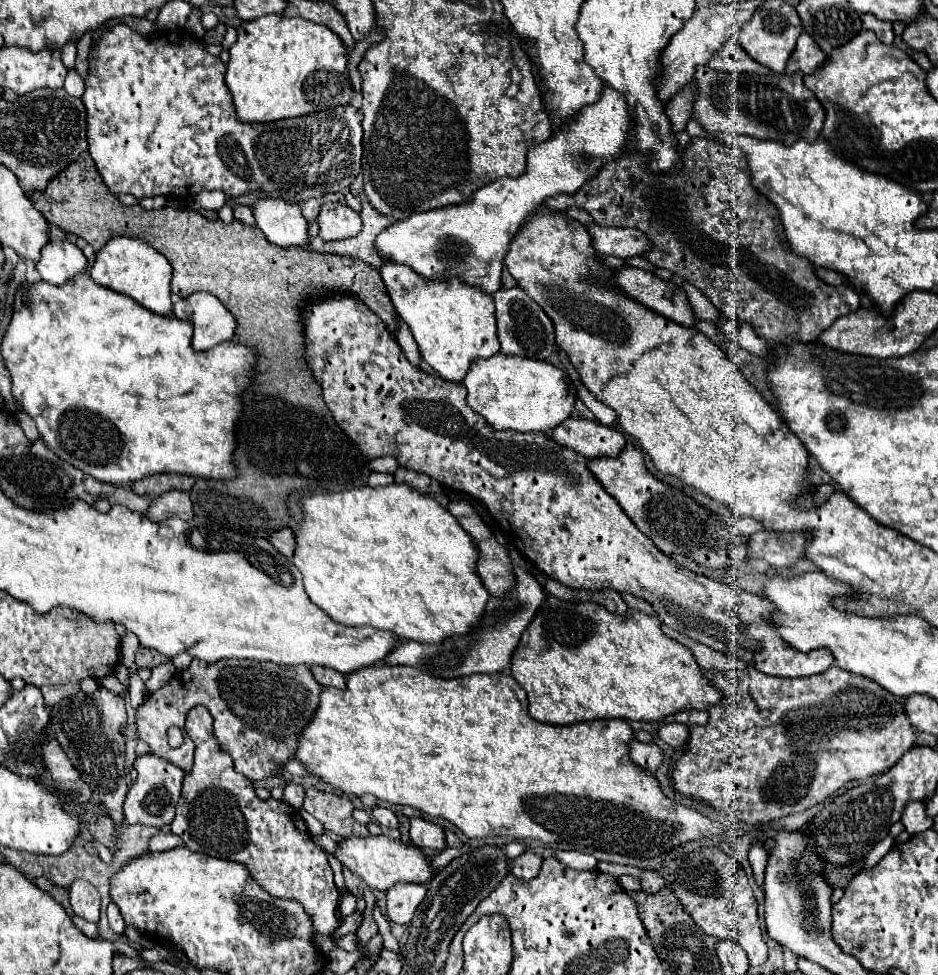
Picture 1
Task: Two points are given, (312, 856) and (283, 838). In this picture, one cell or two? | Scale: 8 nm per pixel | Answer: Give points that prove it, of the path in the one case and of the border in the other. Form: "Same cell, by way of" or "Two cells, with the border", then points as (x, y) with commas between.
Same cell, by way of (306, 852)

